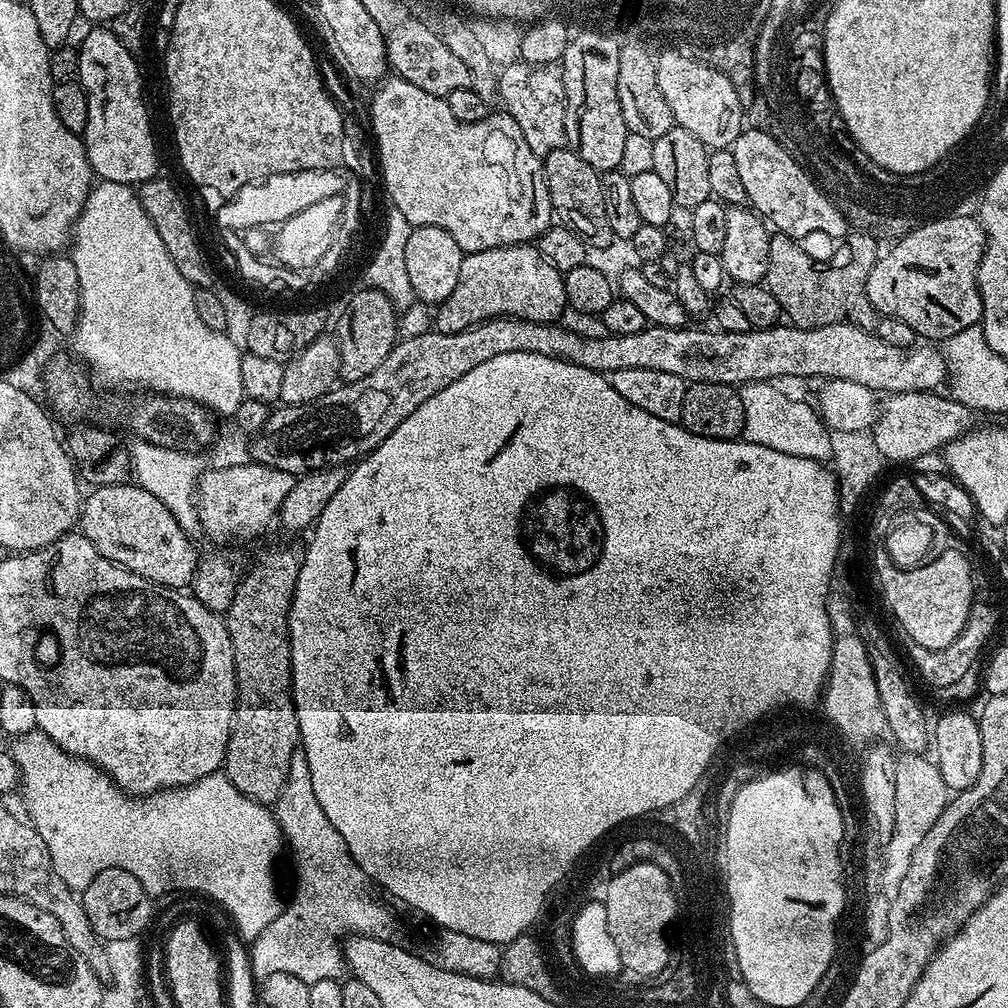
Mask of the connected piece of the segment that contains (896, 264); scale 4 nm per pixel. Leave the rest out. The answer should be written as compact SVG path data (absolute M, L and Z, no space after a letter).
M946 220L944 223L932 224L924 231L917 230L899 237L891 245L888 253L881 255L870 270L868 279L868 297L880 316L893 316L906 326L910 326L917 337L928 342L943 342L948 337L967 328L975 328L984 315L984 303L978 286L978 270L984 257L984 247L988 236L984 229L978 229L969 220Z

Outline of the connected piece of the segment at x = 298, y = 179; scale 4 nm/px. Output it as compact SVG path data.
M334 168L274 174L265 176L263 180L252 180L221 203L224 205L216 212L217 229L244 234L248 232L245 224L255 224L267 219L274 221L280 219L280 216L291 219L296 215L304 215L310 210L308 204L312 205L312 200L320 200L320 196L333 196L332 192L336 193L338 190L342 190L340 170Z

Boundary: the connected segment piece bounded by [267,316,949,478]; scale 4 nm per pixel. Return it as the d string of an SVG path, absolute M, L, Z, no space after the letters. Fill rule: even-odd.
M496 316L493 320L483 320L483 322L477 324L475 328L467 328L458 334L442 334L435 330L429 330L429 332L420 332L417 336L410 337L409 340L401 339L392 347L388 357L386 357L386 359L366 378L341 383L339 386L333 387L332 391L327 392L325 396L320 396L309 404L277 407L268 417L267 431L269 433L273 432L273 434L284 443L284 456L276 456L273 460L270 460L271 467L282 470L283 472L288 472L293 478L299 478L303 476L305 472L310 472L317 468L351 465L353 462L359 461L361 458L367 456L372 449L377 448L377 446L379 446L379 444L382 443L400 423L402 423L402 421L406 418L410 418L410 414L414 414L414 410L418 410L418 406L422 406L422 402L434 398L434 394L438 394L438 390L446 390L446 386L450 386L450 382L458 382L458 378L462 378L462 374L474 370L474 366L482 366L482 362L490 362L490 358L494 358L498 354L510 354L511 352L542 354L543 356L549 356L555 360L565 360L566 363L573 364L574 366L586 366L586 370L594 370L595 372L602 372L605 374L613 372L614 370L634 370L635 368L638 370L666 370L666 374L678 374L678 378L688 381L689 384L697 384L698 382L722 382L723 384L731 384L733 386L743 386L745 384L758 384L761 382L776 382L779 381L779 376L820 376L819 378L823 378L824 380L858 382L858 386L871 388L872 391L877 394L891 394L894 392L936 392L937 389L939 389L939 384L942 383L943 380L945 383L945 381L949 379L948 363L944 361L944 353L939 347L924 346L928 348L920 348L921 346L913 346L905 350L898 346L890 346L886 342L882 342L882 338L878 338L875 331L859 328L853 324L835 324L834 326L818 326L817 328L798 328L795 326L783 326L784 328L780 328L781 326L773 326L771 328L753 328L751 332L721 332L719 330L707 332L704 328L692 328L693 326L685 326L682 328L646 326L638 334L622 334L621 336L604 334L601 335L601 340L587 340L586 337L579 336L578 333L571 332L570 329L563 328L562 325L563 323L560 322L543 324L542 322L517 320L514 316Z

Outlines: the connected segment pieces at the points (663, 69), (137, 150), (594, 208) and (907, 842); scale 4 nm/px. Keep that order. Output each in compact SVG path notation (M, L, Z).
M680 52L659 53L656 56L656 73L658 74L658 90L662 90L662 98L666 98L666 106L670 106L672 119L679 127L694 134L694 138L698 138L698 142L702 142L709 150L732 147L732 143L739 138L746 127L740 122L741 107L739 101L723 76L709 72L708 65L702 61L696 61L692 54L683 56Z
M92 26L88 33L84 36L84 41L78 44L78 51L80 53L80 70L78 73L78 82L86 90L88 95L88 121L86 122L86 130L82 134L84 141L84 149L88 155L88 161L92 167L93 173L101 181L109 180L110 182L118 182L119 184L126 184L129 186L139 186L145 184L147 180L157 179L158 172L156 172L156 140L152 137L152 124L148 121L148 108L144 105L144 84L140 81L140 68L136 65L137 57L133 53L126 50L126 46L122 46L122 42L118 42L116 35L104 26Z
M565 146L554 150L549 156L543 157L546 190L550 194L552 211L559 223L574 229L589 249L604 248L613 243L614 237L610 230L610 221L606 218L606 206L602 202L601 173L580 157L579 151Z
M908 752L896 758L894 793L893 834L883 849L884 872L879 873L881 893L888 898L898 894L902 878L906 878L906 866L910 866L910 858L914 850L918 850L918 842L930 834L930 826L938 822L950 799L950 789L942 779L937 765L925 755Z

